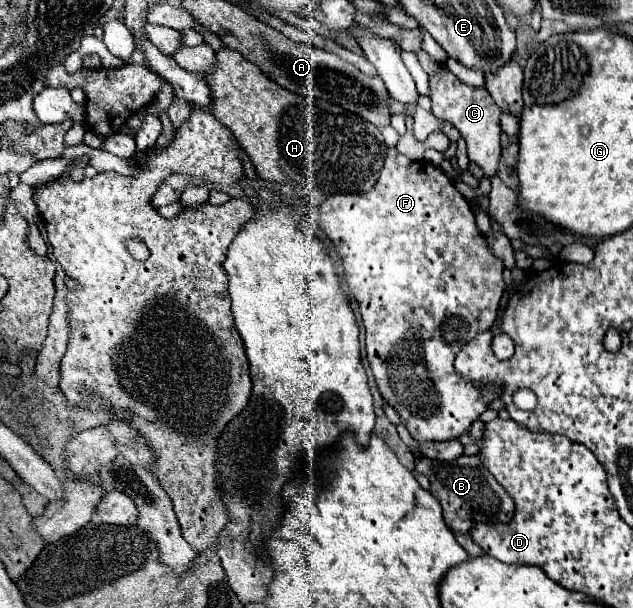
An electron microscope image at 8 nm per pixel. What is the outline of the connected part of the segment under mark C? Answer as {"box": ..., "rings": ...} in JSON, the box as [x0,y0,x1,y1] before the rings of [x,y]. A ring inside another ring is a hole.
{"box":[430,64,500,176],"rings":[[[438,64],[438,74],[430,76],[430,100],[432,100],[432,114],[442,118],[458,128],[462,138],[468,144],[468,158],[470,162],[478,164],[486,176],[494,176],[500,158],[500,106],[490,98],[486,88],[466,86],[462,84],[444,64]]]}

